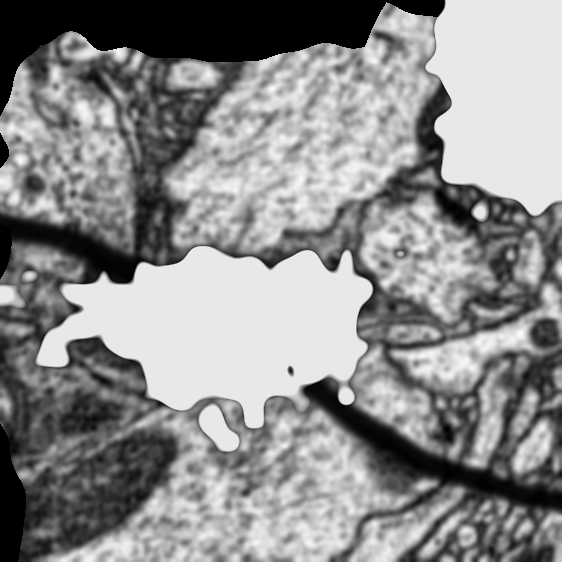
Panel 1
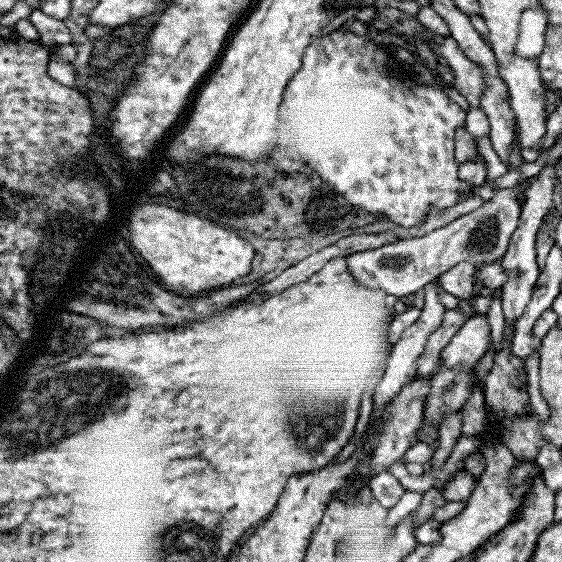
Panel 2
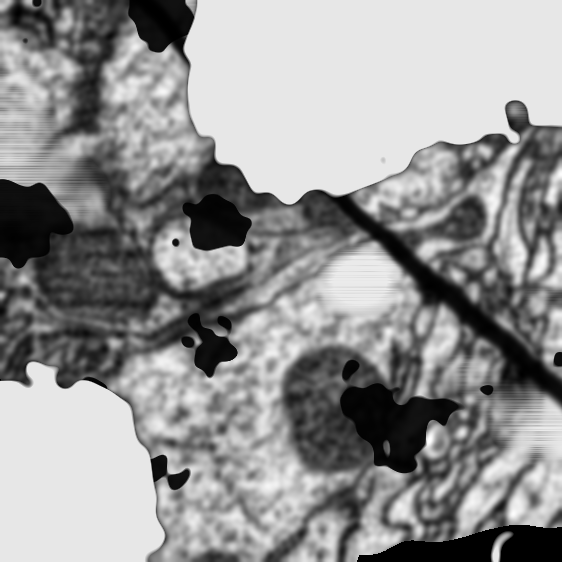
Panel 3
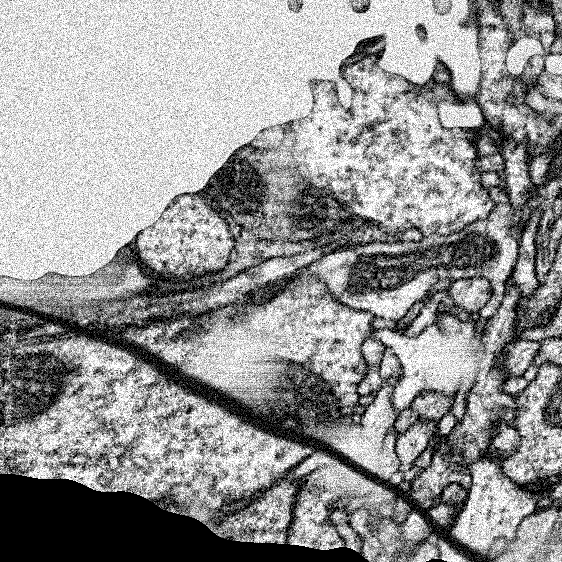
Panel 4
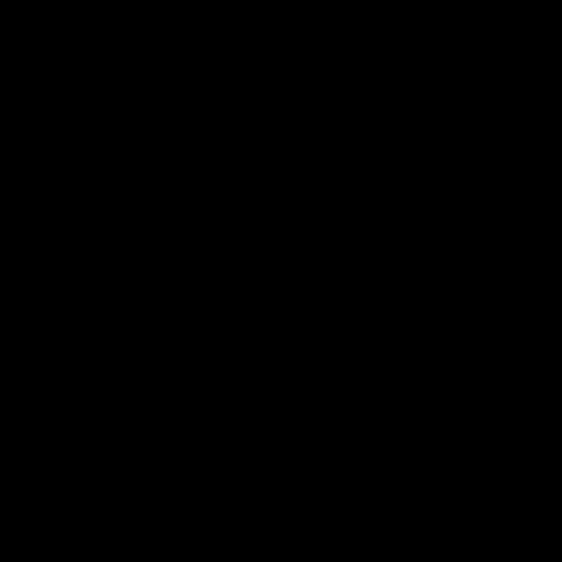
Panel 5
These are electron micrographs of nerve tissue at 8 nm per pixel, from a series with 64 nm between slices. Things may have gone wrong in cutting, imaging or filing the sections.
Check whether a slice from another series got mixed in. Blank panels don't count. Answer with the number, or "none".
none

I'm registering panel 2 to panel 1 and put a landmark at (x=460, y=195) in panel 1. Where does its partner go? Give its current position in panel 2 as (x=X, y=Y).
(x=387, y=45)

